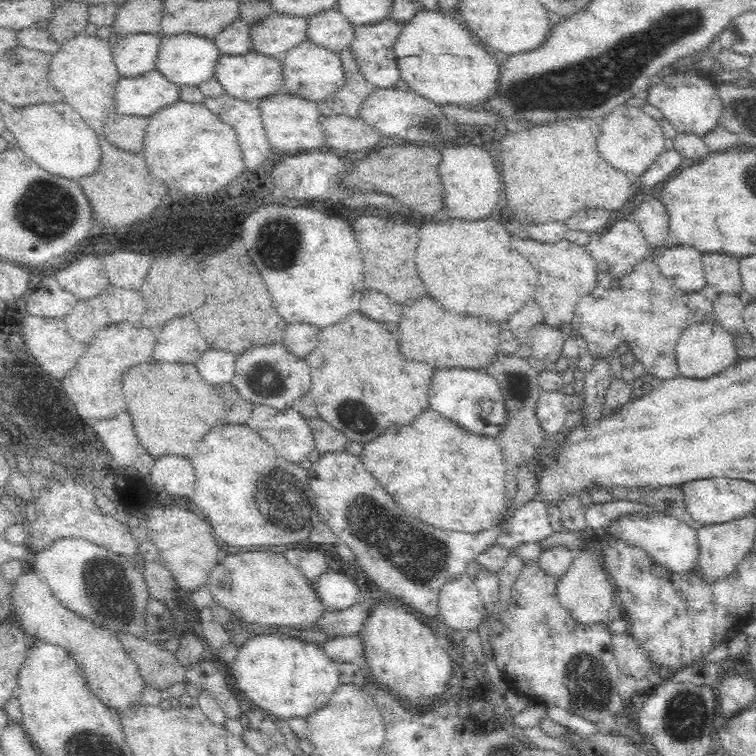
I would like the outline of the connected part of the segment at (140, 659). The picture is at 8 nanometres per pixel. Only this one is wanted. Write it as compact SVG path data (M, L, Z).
M114 632L114 635L128 656L135 660L136 670L146 686L161 689L177 681L183 682L185 666L174 654L160 646L152 646L129 632Z

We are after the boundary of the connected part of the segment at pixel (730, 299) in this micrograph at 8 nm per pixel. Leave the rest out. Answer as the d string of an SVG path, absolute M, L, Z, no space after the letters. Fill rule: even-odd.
M720 293L713 301L714 317L718 324L734 337L747 333L747 326L743 319L746 306L736 295Z

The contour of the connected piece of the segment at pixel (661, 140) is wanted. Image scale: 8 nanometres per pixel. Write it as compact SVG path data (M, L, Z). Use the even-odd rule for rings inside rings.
M618 105L602 124L602 134L598 138L600 154L610 162L614 168L640 177L655 163L656 158L665 151L666 136L662 125L656 118L652 118L642 107Z

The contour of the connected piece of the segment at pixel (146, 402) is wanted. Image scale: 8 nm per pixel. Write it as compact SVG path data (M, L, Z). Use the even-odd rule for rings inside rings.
M146 362L130 368L124 376L124 394L140 444L152 456L194 454L194 442L210 432L216 424L226 423L224 400L210 388L220 384L206 382L194 364Z

